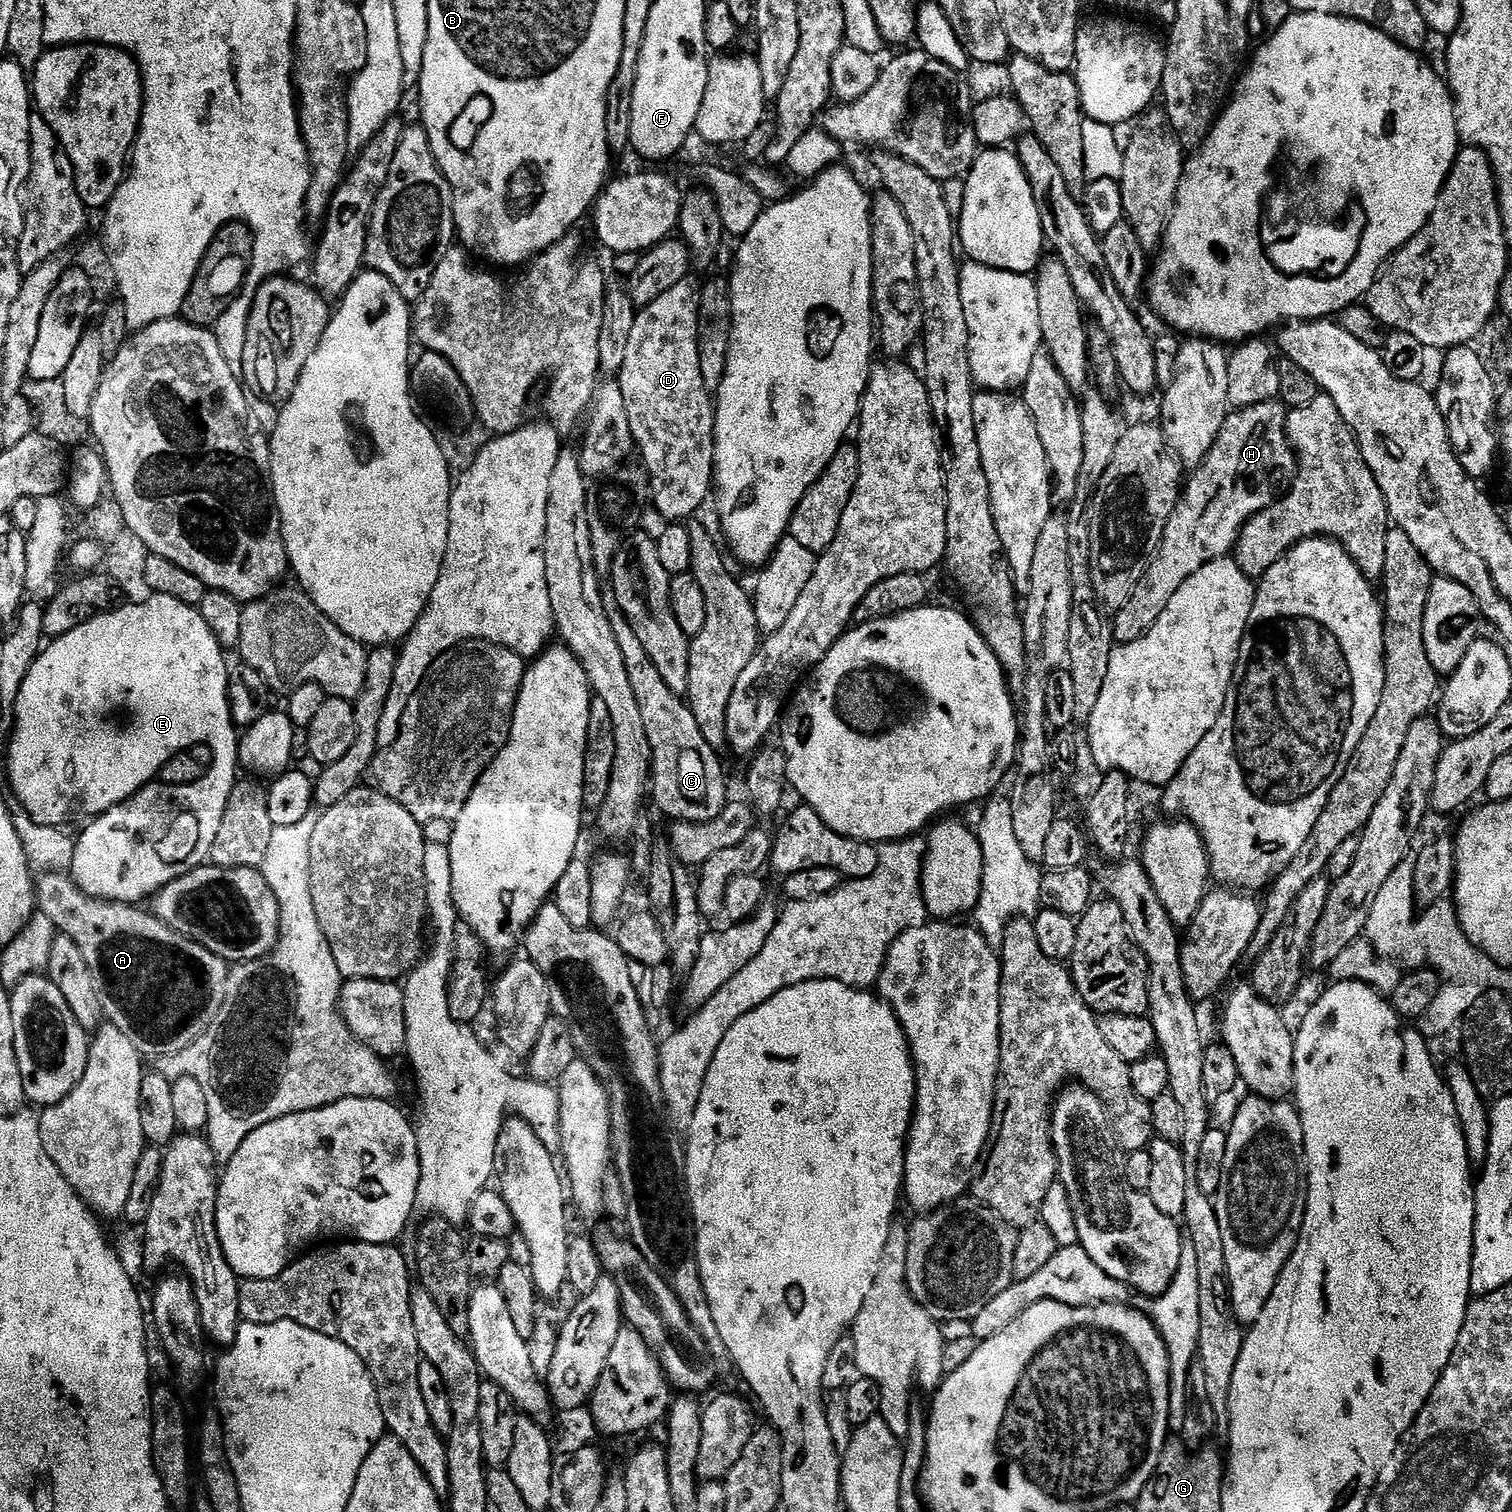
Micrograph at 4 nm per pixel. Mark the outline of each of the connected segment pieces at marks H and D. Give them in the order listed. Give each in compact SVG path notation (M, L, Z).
M1276 402L1229 411L1210 454L1189 475L1189 480L1187 477L1160 544L1138 586L1134 586L1134 594L1130 594L1130 602L1114 614L1111 626L1116 644L1142 639L1158 622L1178 586L1202 566L1225 559L1235 549L1236 539L1248 519L1272 505L1272 479L1287 481L1288 472L1295 473L1298 468L1297 453L1288 443L1284 429L1285 415L1285 409Z
M685 279L676 286L667 290L666 293L661 294L655 298L654 302L649 305L641 307L637 311L634 318L634 326L630 329L630 338L626 349L626 358L622 362L620 371L618 373L618 383L622 390L622 402L626 406L626 418L630 422L630 434L632 435L632 443L638 449L639 459L642 461L642 467L648 474L650 481L650 500L656 508L665 516L665 521L668 522L684 522L692 516L704 504L704 499L709 499L710 493L714 488L714 481L712 479L712 467L714 466L714 426L716 425L716 409L714 407L713 393L706 390L706 382L702 382L702 370L698 362L698 306L700 305L700 289L694 283L691 284L691 279Z

